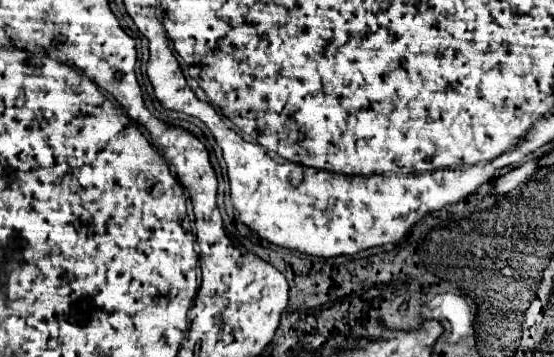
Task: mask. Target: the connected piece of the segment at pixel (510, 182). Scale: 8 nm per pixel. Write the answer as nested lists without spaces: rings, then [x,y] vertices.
[[[525,162],[525,164],[521,164],[519,168],[515,168],[515,170],[503,174],[503,176],[499,176],[499,178],[495,180],[495,184],[489,188],[489,192],[491,192],[493,196],[503,196],[503,194],[511,192],[515,186],[523,184],[533,172],[537,172],[537,162]]]

